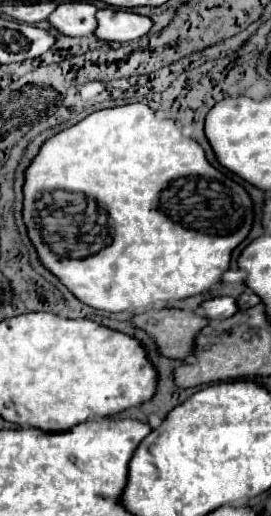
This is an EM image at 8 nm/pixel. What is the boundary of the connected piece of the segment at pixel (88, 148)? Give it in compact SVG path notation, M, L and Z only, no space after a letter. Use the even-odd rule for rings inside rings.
M132 103L96 111L42 145L38 157L26 169L24 223L44 267L50 269L82 303L104 311L128 311L144 309L158 301L182 301L204 295L218 285L222 275L230 269L232 251L252 229L254 203L240 183L208 163L202 145L192 137L184 137L172 119L158 119L148 105ZM46 189L74 189L74 193L94 197L94 201L106 209L106 217L110 217L114 241L110 241L102 253L82 257L82 261L54 257L54 253L42 245L42 233L38 233L38 225L34 225L34 201L38 201Z

